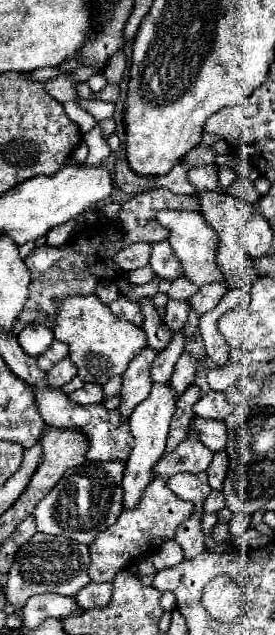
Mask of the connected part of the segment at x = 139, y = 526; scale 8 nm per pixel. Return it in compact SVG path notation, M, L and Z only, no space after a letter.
M156 476L150 486L146 488L142 502L138 508L122 512L114 526L110 526L106 532L98 534L98 538L90 544L90 580L92 582L110 582L118 574L118 570L130 566L140 556L150 556L164 544L166 540L172 540L176 534L176 528L192 516L194 506L182 498L178 498L168 486L166 476Z

